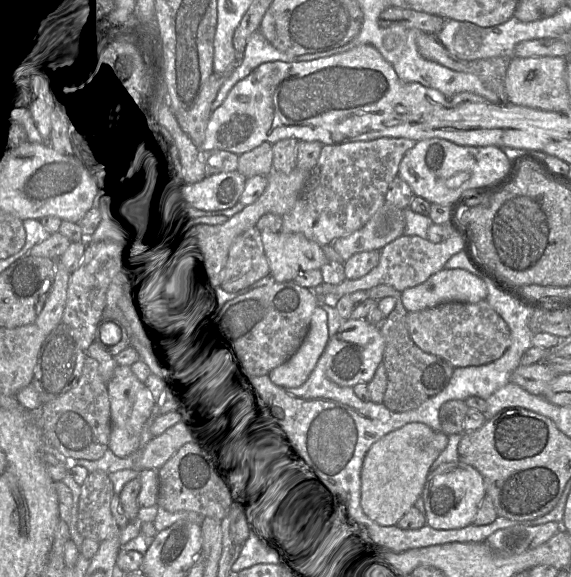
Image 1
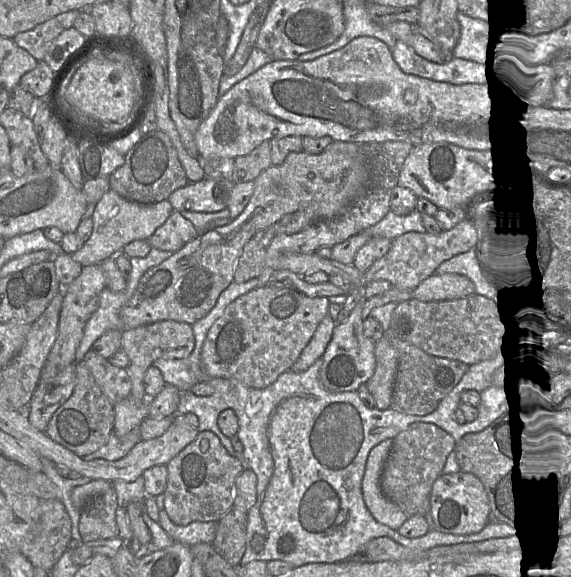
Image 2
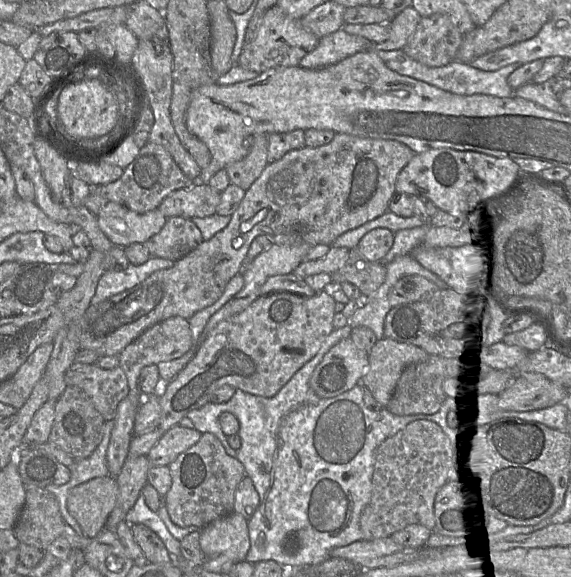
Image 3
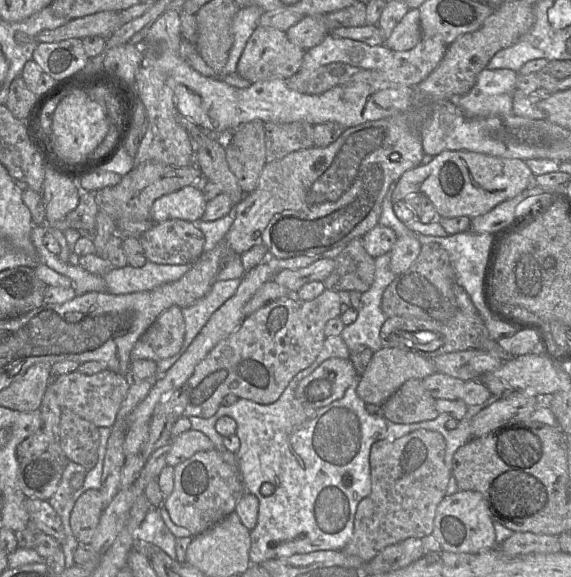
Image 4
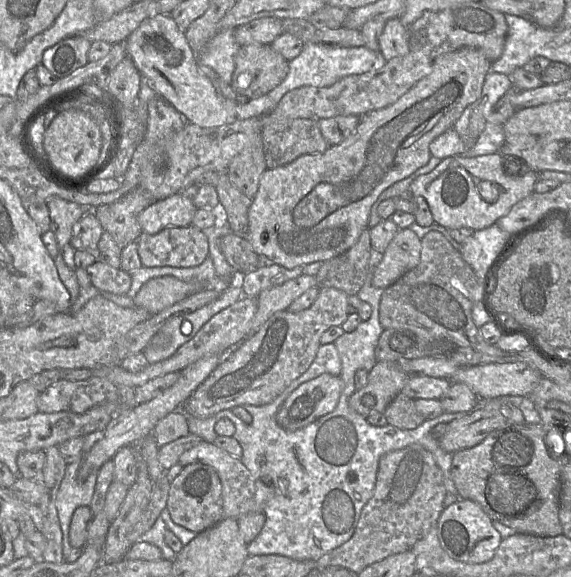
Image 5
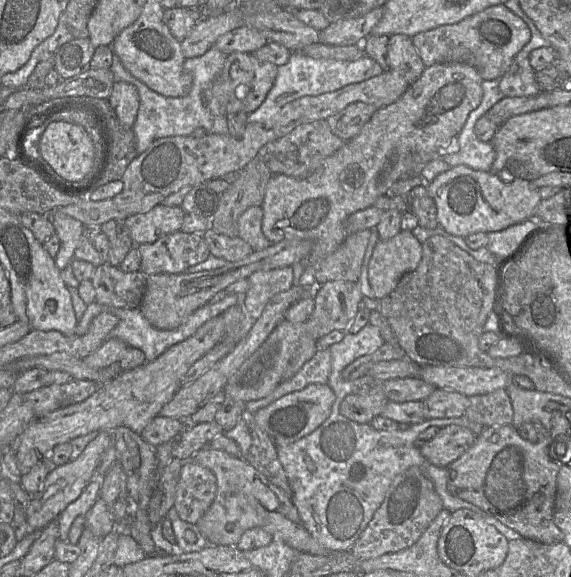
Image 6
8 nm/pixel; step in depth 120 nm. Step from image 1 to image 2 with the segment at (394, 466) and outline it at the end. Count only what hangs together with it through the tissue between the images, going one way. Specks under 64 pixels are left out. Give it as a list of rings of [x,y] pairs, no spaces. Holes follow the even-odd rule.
[[[386,439],[371,449],[362,480],[362,494],[372,516],[380,523],[398,531],[409,516],[384,495],[380,485],[382,470],[392,442],[392,439]]]

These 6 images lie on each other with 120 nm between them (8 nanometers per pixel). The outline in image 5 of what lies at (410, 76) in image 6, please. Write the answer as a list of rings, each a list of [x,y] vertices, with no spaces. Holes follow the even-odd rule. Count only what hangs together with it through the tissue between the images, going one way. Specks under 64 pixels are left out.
[[[391,18],[385,22],[379,37],[379,50],[386,62],[410,52],[409,35],[409,29],[400,18]]]

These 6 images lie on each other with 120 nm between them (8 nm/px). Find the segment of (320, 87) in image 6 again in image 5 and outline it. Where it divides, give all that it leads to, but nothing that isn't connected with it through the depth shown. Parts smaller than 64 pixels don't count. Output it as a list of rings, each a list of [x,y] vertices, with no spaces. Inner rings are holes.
[[[312,42],[306,43],[304,44],[304,47],[302,51],[300,52],[300,54],[289,62],[289,71],[285,79],[267,94],[268,97],[273,101],[275,105],[275,107],[270,112],[272,112],[276,108],[278,103],[283,98],[283,96],[287,92],[293,89],[299,88],[301,86],[306,86],[306,85],[314,86],[314,87],[331,86],[346,76],[363,74],[371,70],[376,70],[383,67],[385,63],[386,63],[386,60],[384,59],[380,51],[373,51],[368,49],[365,46],[335,47],[335,46],[320,44],[320,43],[312,43]]]

